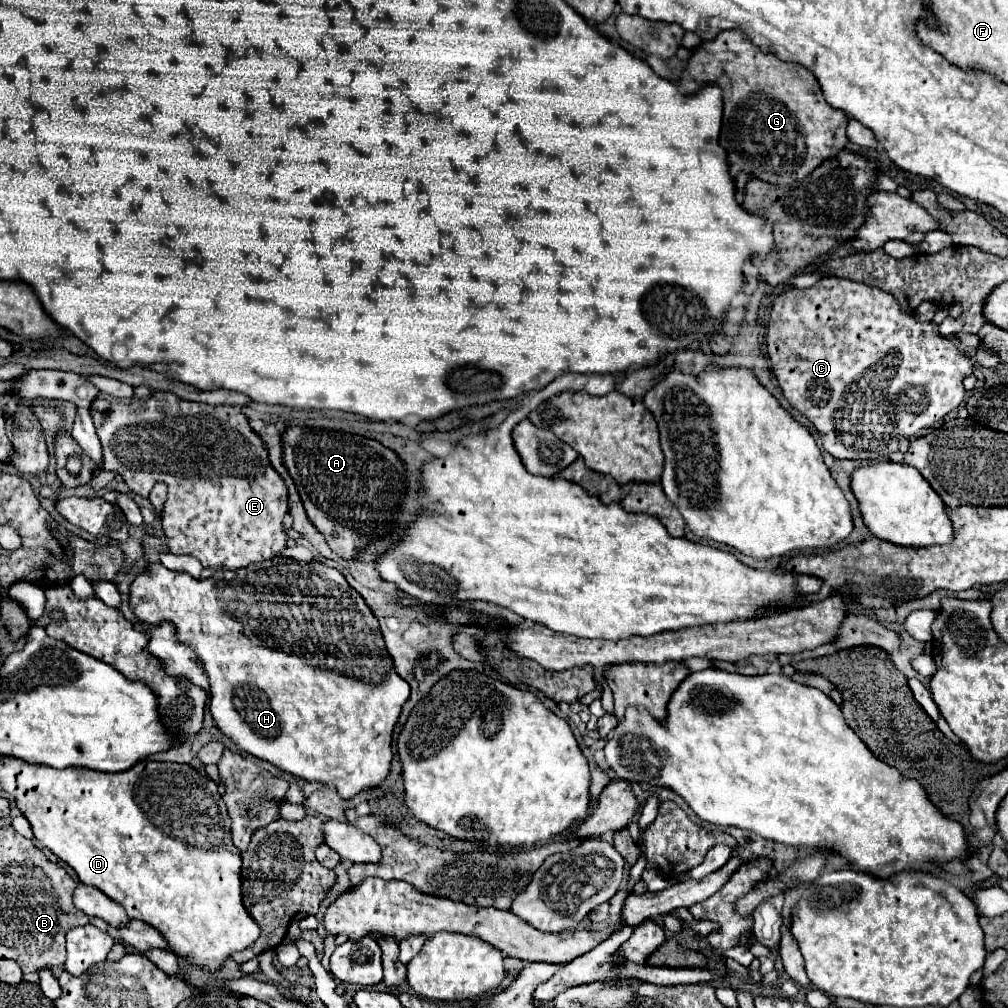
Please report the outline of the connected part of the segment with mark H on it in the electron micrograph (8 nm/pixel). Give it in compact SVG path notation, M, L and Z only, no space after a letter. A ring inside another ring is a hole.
M275 556L271 560L253 562L245 568L239 568L239 570L219 568L209 578L195 580L193 576L189 576L185 572L181 572L181 574L171 572L161 562L155 562L155 564L147 566L143 572L139 572L139 576L131 582L131 586L129 586L129 606L141 622L157 624L157 622L163 622L163 620L171 620L177 626L179 642L191 644L191 648L197 650L197 654L203 658L203 666L207 670L209 682L211 682L209 710L213 708L215 726L227 738L231 738L241 750L257 756L261 760L267 760L267 762L275 764L277 768L281 768L285 772L291 772L291 774L295 774L303 780L333 784L337 788L339 796L345 798L345 800L353 798L361 790L379 786L379 782L385 780L385 776L389 774L389 766L391 766L391 758L393 758L393 754L391 754L393 726L397 724L401 706L409 698L411 688L393 668L393 660L385 650L385 642L383 642L377 618L367 608L363 598L347 584L345 576L339 570L335 570L331 566L325 566L321 562L297 562L297 560L291 560L291 558ZM347 658L353 658L353 672L347 672L347 666L349 666Z

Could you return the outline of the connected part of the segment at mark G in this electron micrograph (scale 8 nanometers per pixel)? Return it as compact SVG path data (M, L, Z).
M727 30L721 32L715 40L703 42L703 48L697 48L687 64L687 70L681 76L679 90L683 94L695 94L707 84L717 84L723 90L723 126L719 144L725 148L729 164L737 166L741 172L751 178L759 178L767 184L785 186L793 180L801 180L813 172L821 160L835 158L847 144L847 114L831 108L823 98L819 82L813 80L813 74L795 62L781 62L779 58L765 54L761 48L753 52L753 70L749 62L749 38L743 32Z

